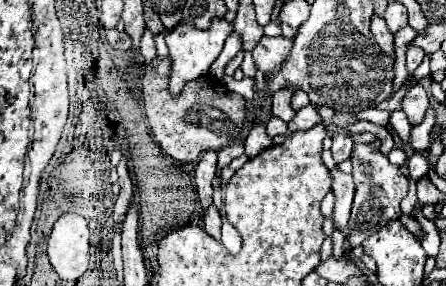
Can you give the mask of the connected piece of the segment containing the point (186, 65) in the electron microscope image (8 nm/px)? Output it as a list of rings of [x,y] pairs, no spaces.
[[[214,19],[212,25],[210,25],[210,29],[206,29],[206,31],[198,31],[198,29],[190,27],[190,25],[180,23],[180,25],[176,25],[174,29],[170,29],[170,31],[164,33],[166,45],[168,45],[168,49],[170,49],[170,59],[172,59],[170,85],[168,85],[168,89],[170,89],[170,93],[172,93],[174,97],[182,93],[182,89],[184,89],[184,85],[186,85],[188,81],[194,81],[194,79],[200,79],[200,77],[208,75],[210,65],[212,65],[212,63],[216,61],[216,57],[220,55],[220,51],[222,51],[222,47],[224,47],[224,41],[226,41],[226,37],[230,35],[230,31],[232,31],[232,23],[228,23],[226,19]]]

